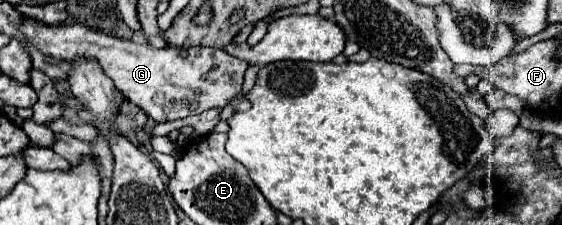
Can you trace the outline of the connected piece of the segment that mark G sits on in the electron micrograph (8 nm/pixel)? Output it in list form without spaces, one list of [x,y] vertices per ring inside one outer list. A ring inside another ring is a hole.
[[[26,18],[20,30],[34,46],[56,60],[72,60],[76,56],[96,58],[114,86],[132,104],[140,106],[154,122],[170,122],[192,114],[202,114],[210,108],[224,108],[242,92],[244,72],[248,70],[246,60],[236,58],[226,50],[204,46],[156,50],[152,46],[100,34],[84,24],[44,26],[42,22]]]

